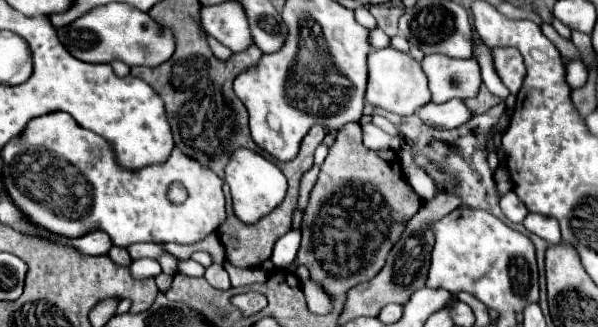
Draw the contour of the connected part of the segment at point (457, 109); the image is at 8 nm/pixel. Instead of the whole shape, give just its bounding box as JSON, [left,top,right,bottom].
[418,99,470,129]

